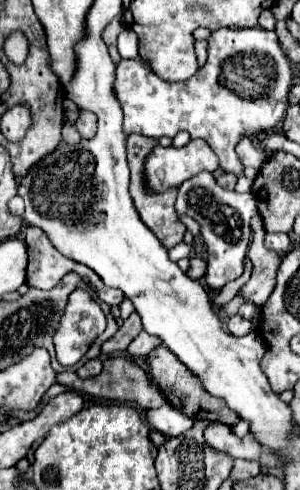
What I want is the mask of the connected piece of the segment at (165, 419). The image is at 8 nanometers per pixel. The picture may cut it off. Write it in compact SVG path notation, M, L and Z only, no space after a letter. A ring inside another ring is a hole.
M165 403L159 409L149 409L145 413L145 419L149 423L149 427L161 427L161 433L165 437L175 437L175 435L181 435L183 431L190 429L190 420L185 423L185 414L177 410L175 407L171 407L169 403Z

